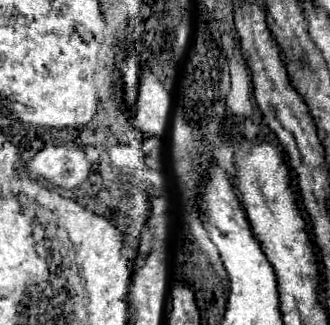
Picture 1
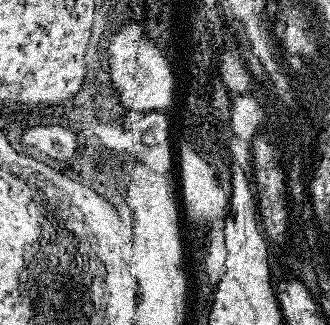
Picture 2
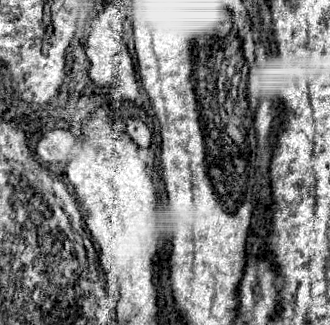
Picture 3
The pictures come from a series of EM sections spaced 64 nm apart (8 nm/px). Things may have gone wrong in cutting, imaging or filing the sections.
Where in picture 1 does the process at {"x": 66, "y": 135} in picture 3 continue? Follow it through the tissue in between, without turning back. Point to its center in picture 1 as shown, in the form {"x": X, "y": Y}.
{"x": 66, "y": 167}

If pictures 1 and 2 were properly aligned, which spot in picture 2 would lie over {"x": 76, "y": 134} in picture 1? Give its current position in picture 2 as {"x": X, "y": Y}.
{"x": 59, "y": 115}

